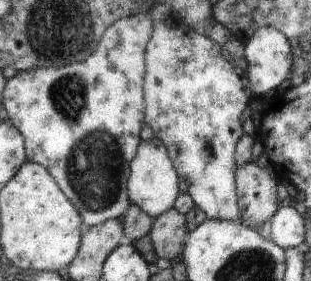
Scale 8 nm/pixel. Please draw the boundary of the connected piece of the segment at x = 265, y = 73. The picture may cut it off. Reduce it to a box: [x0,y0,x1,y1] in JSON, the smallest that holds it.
[244,26,291,96]

